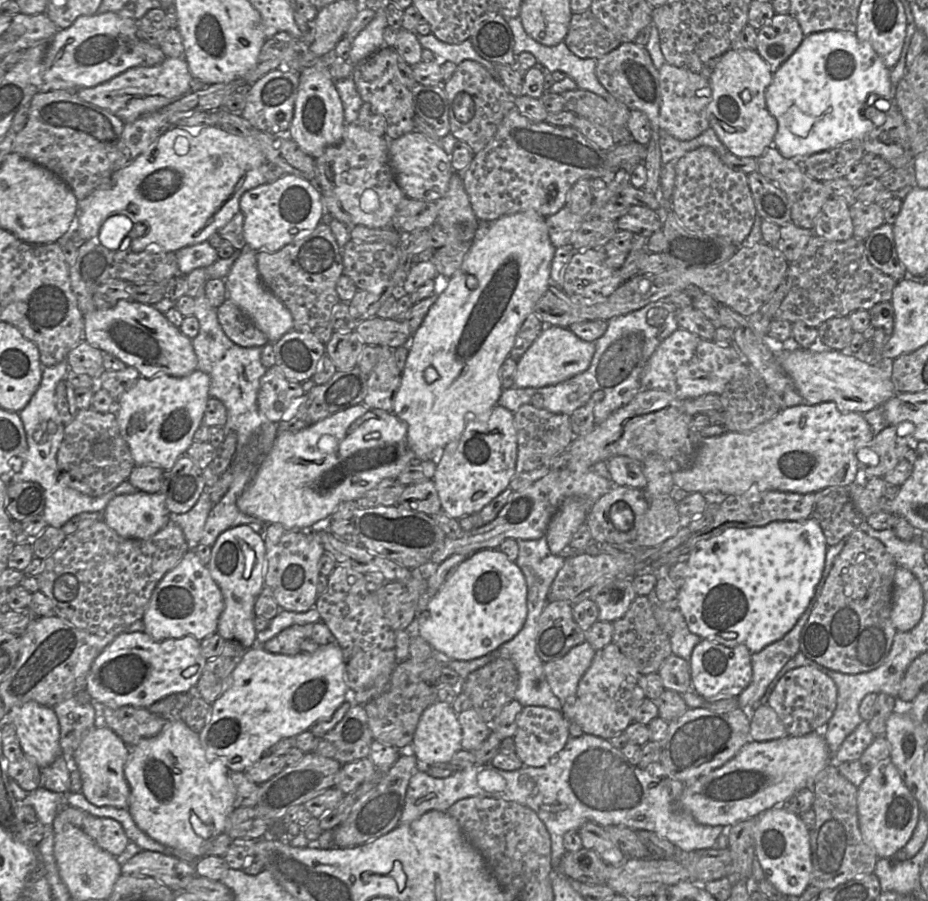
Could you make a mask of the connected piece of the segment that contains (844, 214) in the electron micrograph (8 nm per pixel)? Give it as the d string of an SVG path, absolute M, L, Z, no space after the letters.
M828 199L816 217L813 232L827 241L840 242L853 237L848 203L844 199Z

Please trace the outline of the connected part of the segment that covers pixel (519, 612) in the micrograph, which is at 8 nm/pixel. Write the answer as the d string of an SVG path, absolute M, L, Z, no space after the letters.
M489 548L479 550L471 554L455 568L455 570L448 577L448 579L442 585L437 594L430 599L427 605L427 609L418 616L418 634L431 645L434 651L441 652L447 657L454 660L468 661L489 654L498 649L505 642L508 642L513 639L522 629L526 618L527 584L523 572L515 564L515 562L510 561L508 557L504 553L502 553L498 548Z

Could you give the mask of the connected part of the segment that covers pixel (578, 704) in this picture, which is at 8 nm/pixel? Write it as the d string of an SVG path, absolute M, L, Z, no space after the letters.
M611 642L596 651L590 667L579 681L576 695L563 704L562 712L568 722L575 722L581 727L583 734L609 740L625 732L647 698L641 687L642 677L635 663Z

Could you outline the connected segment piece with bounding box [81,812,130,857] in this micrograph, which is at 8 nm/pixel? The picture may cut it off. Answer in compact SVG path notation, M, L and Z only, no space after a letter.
M84 812L81 828L96 844L111 854L118 857L130 843L122 825L110 818L98 818Z

